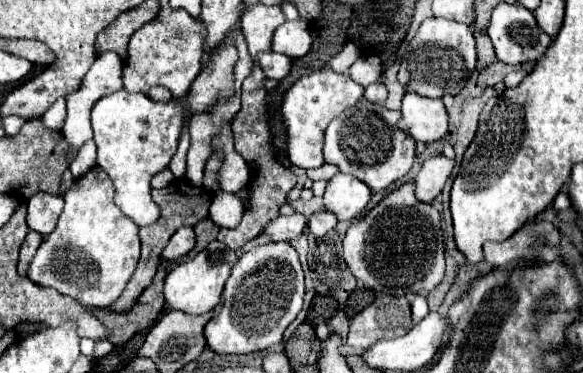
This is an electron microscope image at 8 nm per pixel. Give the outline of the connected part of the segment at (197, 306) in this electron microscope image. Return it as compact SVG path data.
M211 241L191 261L177 265L165 277L165 301L167 301L169 309L193 313L193 315L213 311L221 301L221 291L225 287L225 281L229 279L229 273L231 273L231 267L235 265L235 261L237 261L237 253L231 247L227 247L221 241Z

